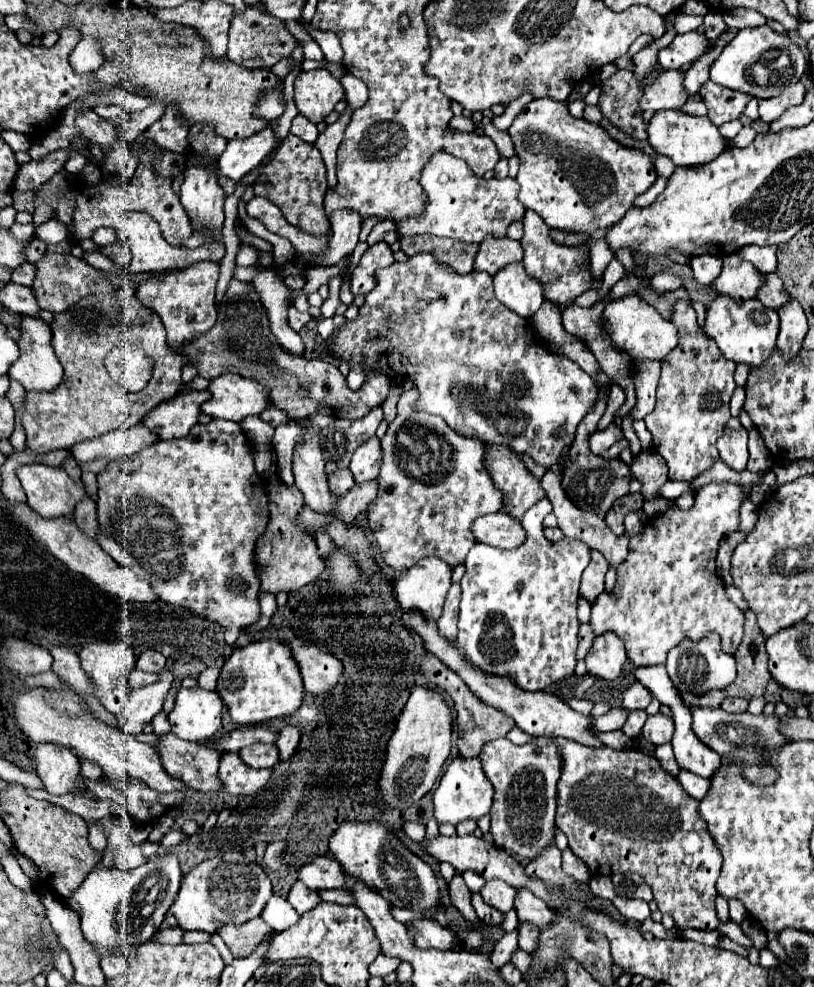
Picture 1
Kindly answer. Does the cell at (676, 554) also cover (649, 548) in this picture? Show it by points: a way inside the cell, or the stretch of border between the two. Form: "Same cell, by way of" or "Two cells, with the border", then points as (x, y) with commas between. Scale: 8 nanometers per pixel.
Same cell, by way of (662, 554)

